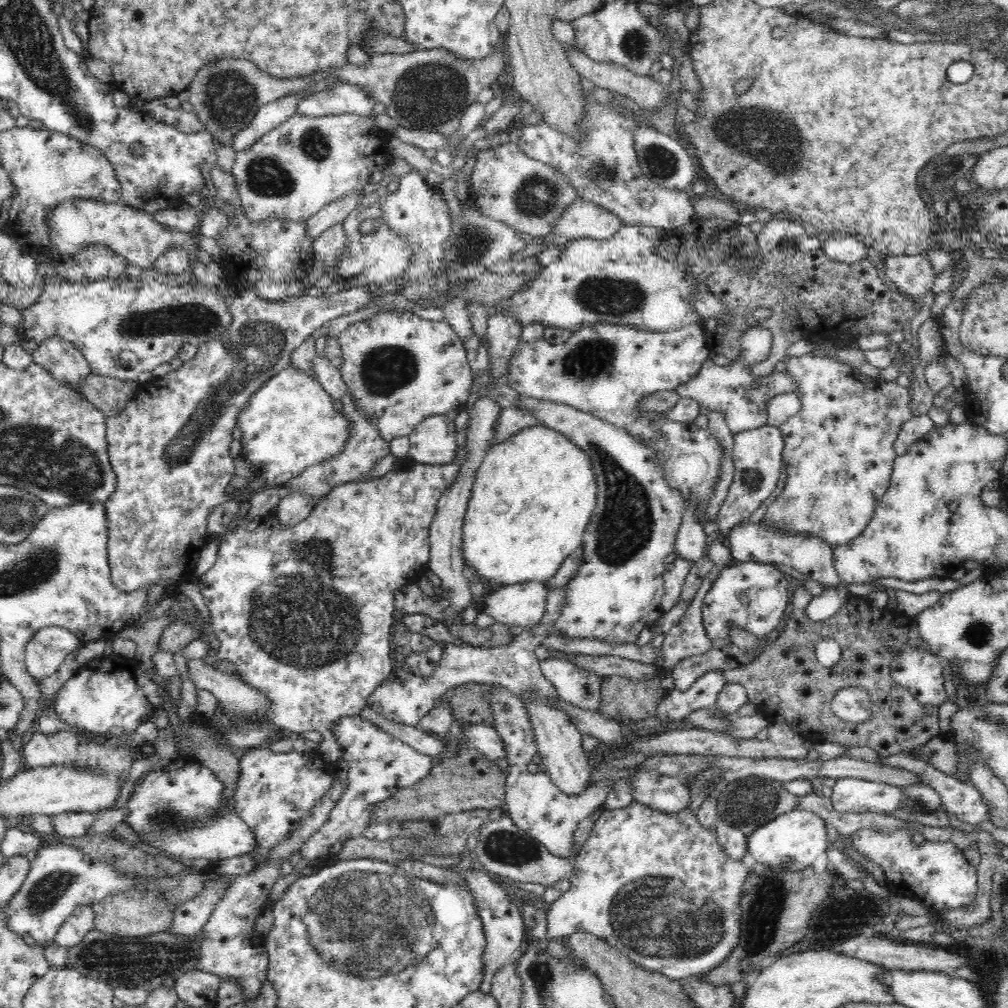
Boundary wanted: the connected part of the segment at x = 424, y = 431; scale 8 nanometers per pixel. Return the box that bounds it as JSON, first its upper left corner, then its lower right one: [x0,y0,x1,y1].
[409,414,458,464]

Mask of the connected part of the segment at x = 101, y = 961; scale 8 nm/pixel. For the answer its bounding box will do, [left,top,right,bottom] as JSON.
[66,928,204,991]

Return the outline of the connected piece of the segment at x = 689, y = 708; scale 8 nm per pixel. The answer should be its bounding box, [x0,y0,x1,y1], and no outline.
[655,669,726,727]

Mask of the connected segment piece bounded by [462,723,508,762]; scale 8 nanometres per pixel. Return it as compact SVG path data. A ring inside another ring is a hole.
M476 724L462 729L462 735L470 744L479 750L488 760L496 761L500 758L506 758L506 747L504 739L492 726L486 724Z

